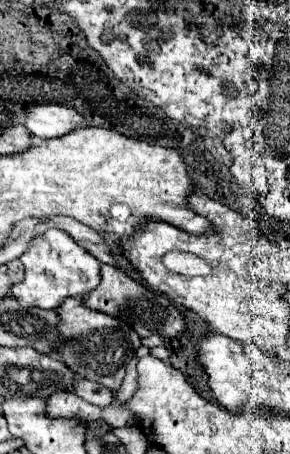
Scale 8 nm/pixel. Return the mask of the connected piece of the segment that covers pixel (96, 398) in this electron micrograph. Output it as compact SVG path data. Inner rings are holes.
M80 379L74 385L74 393L80 395L82 399L86 399L88 403L96 405L96 407L108 407L110 405L110 391L104 385Z

